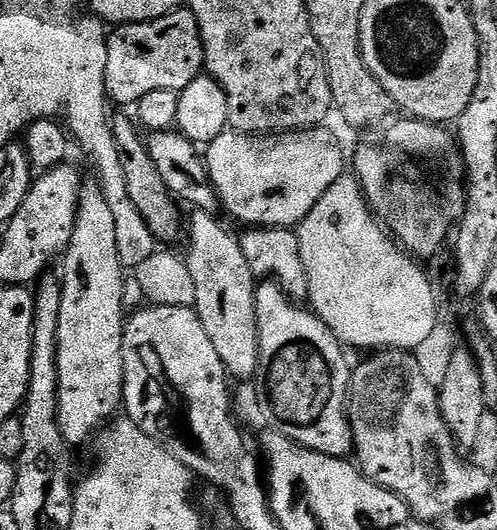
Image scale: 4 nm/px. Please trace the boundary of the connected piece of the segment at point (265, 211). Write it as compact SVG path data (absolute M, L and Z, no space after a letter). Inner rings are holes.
M322 126L305 131L285 131L282 133L256 133L244 135L241 131L223 131L212 143L206 144L205 158L211 186L219 196L222 210L227 210L239 223L253 227L289 227L302 223L311 212L313 205L321 201L325 189L333 181L345 174L343 167L343 147L331 131L323 131Z

